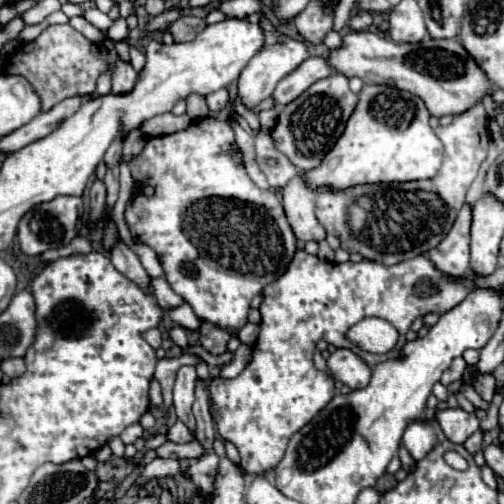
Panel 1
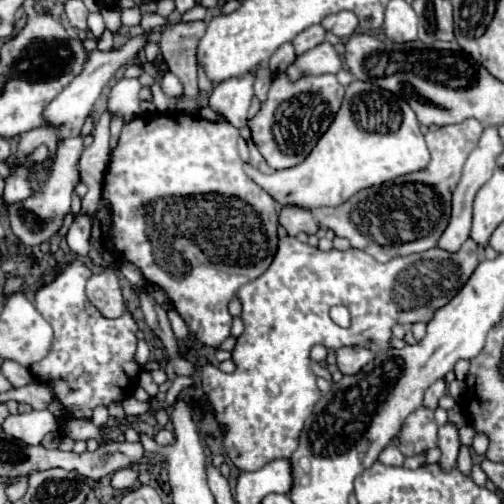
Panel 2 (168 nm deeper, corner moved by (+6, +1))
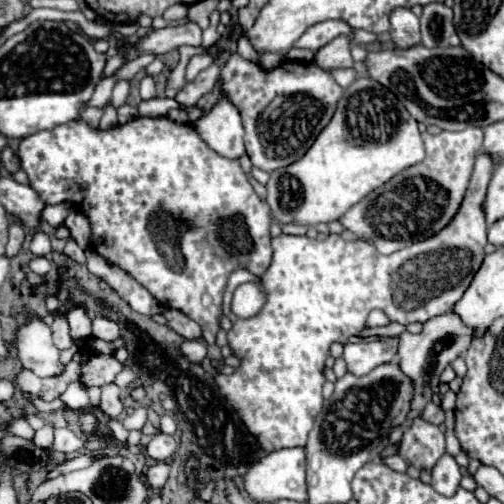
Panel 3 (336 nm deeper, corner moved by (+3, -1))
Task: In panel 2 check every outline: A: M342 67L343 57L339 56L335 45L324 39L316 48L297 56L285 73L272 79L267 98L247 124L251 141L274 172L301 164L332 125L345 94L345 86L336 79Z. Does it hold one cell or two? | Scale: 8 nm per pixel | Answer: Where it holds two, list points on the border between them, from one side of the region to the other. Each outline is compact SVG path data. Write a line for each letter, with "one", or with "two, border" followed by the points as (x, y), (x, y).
A: two, border (284, 73), (292, 80), (309, 74), (333, 73), (335, 75)

